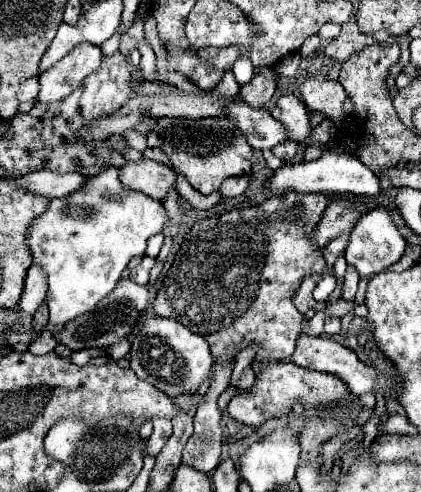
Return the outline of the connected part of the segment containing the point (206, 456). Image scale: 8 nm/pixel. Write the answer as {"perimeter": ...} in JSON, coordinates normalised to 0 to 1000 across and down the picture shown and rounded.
{"perimeter":[[[542,736],[542,740],[523,740],[513,744],[508,752],[508,764],[504,764],[504,780],[499,780],[499,793],[494,801],[485,805],[485,813],[475,817],[470,825],[470,837],[461,846],[461,882],[451,886],[451,894],[442,898],[437,915],[432,915],[432,939],[461,955],[475,955],[485,963],[499,963],[518,939],[523,939],[523,915],[527,915],[527,870],[523,870],[523,833],[513,825],[513,813],[518,805],[537,793],[537,780],[542,780],[542,768],[551,760],[551,748],[556,748],[556,736]]]}

